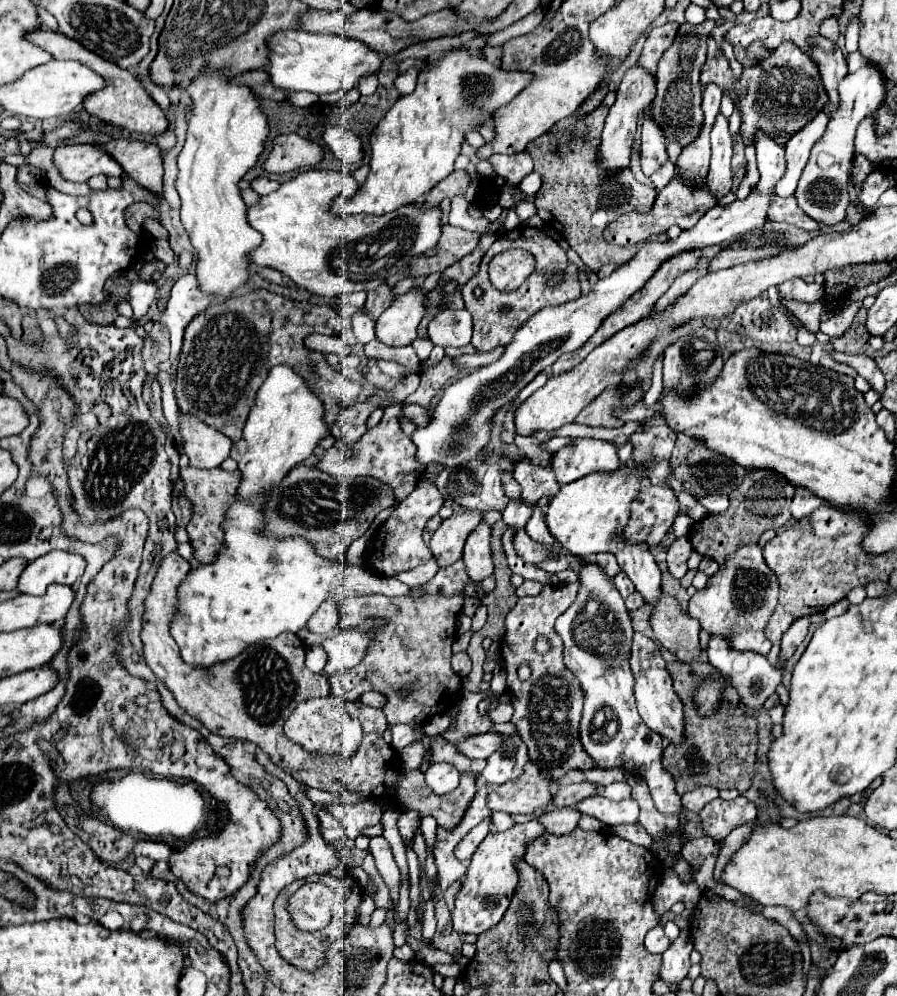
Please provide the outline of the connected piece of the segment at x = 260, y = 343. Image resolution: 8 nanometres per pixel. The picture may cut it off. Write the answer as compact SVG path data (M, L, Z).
M255 289L249 295L231 297L221 303L209 305L203 313L199 313L187 327L183 335L183 347L179 355L177 365L177 377L175 377L175 395L177 405L181 413L193 415L201 419L203 423L211 425L213 429L225 433L231 441L239 441L247 415L255 403L255 393L261 387L261 383L267 379L269 371L275 365L287 365L297 375L303 377L307 387L315 391L315 395L323 401L325 407L325 421L333 423L339 413L339 403L345 399L345 403L353 403L353 385L333 367L327 363L325 353L313 351L305 345L305 337L311 333L323 333L323 335L337 335L341 317L333 307L325 305L309 305L309 303L297 303L293 299L273 295L265 289Z

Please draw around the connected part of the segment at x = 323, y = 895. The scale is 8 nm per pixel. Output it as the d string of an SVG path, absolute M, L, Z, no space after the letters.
M305 883L293 895L293 899L289 899L289 913L293 915L293 923L307 931L323 929L331 921L333 899L335 891L325 883Z

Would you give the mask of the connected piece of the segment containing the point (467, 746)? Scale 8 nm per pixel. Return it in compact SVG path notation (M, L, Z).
M489 731L489 733L473 735L473 737L467 737L465 741L459 741L457 749L459 749L459 753L463 753L471 761L473 759L487 759L499 747L501 739L503 739L503 735Z

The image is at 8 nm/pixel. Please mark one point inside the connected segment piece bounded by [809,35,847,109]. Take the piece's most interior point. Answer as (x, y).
(831, 62)

